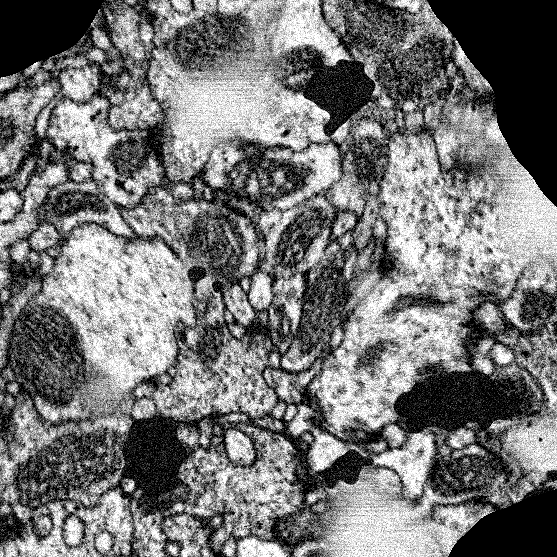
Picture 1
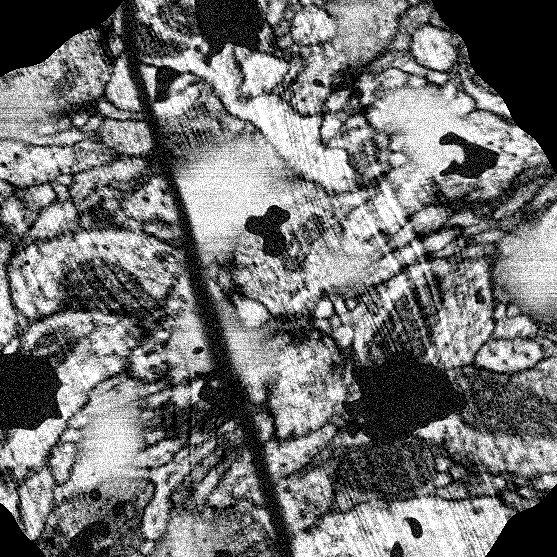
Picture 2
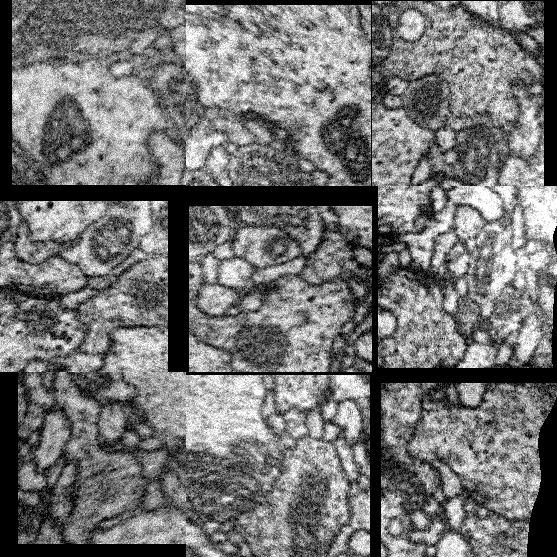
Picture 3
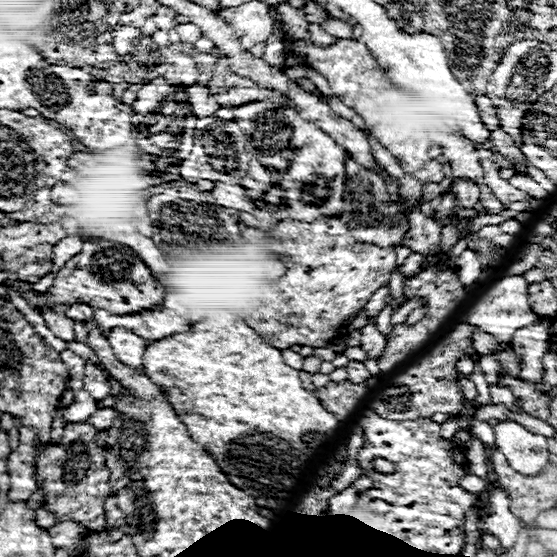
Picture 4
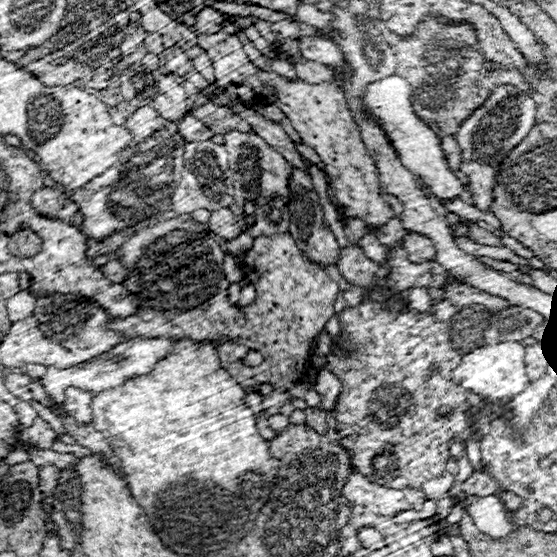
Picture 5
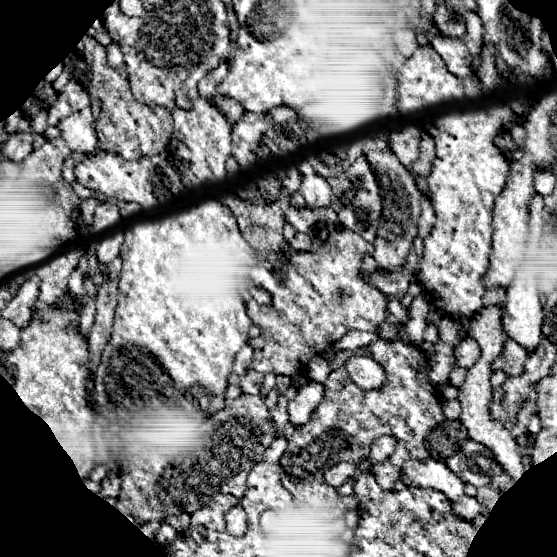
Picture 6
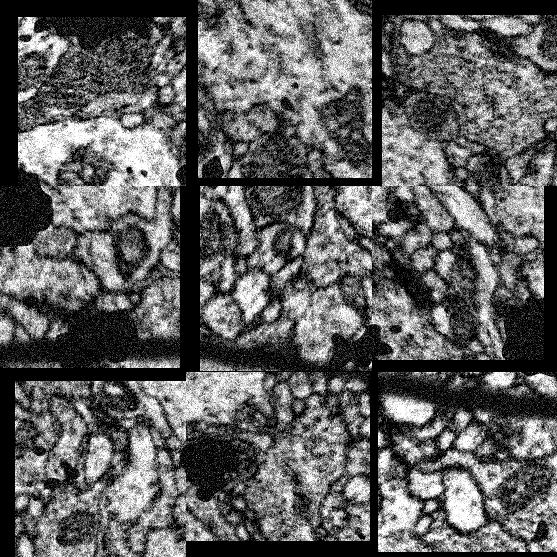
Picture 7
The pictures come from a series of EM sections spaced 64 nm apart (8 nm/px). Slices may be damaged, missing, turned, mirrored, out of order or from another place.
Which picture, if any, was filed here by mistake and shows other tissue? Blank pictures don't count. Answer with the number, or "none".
2

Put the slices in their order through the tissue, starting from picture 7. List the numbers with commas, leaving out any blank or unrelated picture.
7, 3, 1, 6, 5, 4

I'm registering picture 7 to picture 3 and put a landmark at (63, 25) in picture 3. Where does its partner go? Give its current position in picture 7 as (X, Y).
(76, 88)

